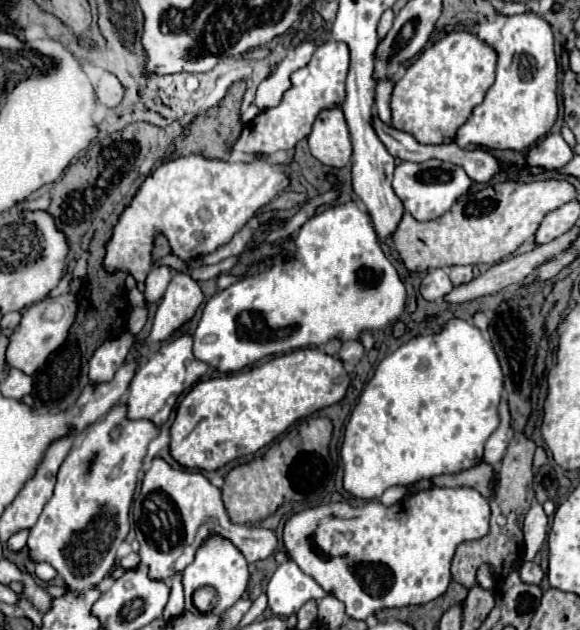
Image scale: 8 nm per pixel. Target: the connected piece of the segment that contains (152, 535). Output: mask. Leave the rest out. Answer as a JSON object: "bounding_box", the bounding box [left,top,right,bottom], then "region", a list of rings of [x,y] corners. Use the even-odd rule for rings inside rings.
{"bounding_box":[133,457,277,579],"region":[[[161,457],[151,461],[151,467],[141,483],[141,493],[133,503],[133,521],[137,529],[137,541],[141,545],[141,561],[149,565],[149,575],[153,579],[169,579],[175,571],[183,571],[195,559],[195,549],[199,549],[199,545],[203,545],[211,533],[227,537],[249,563],[275,553],[277,537],[273,531],[255,525],[231,523],[219,493],[221,491],[199,471],[175,469]]]}

